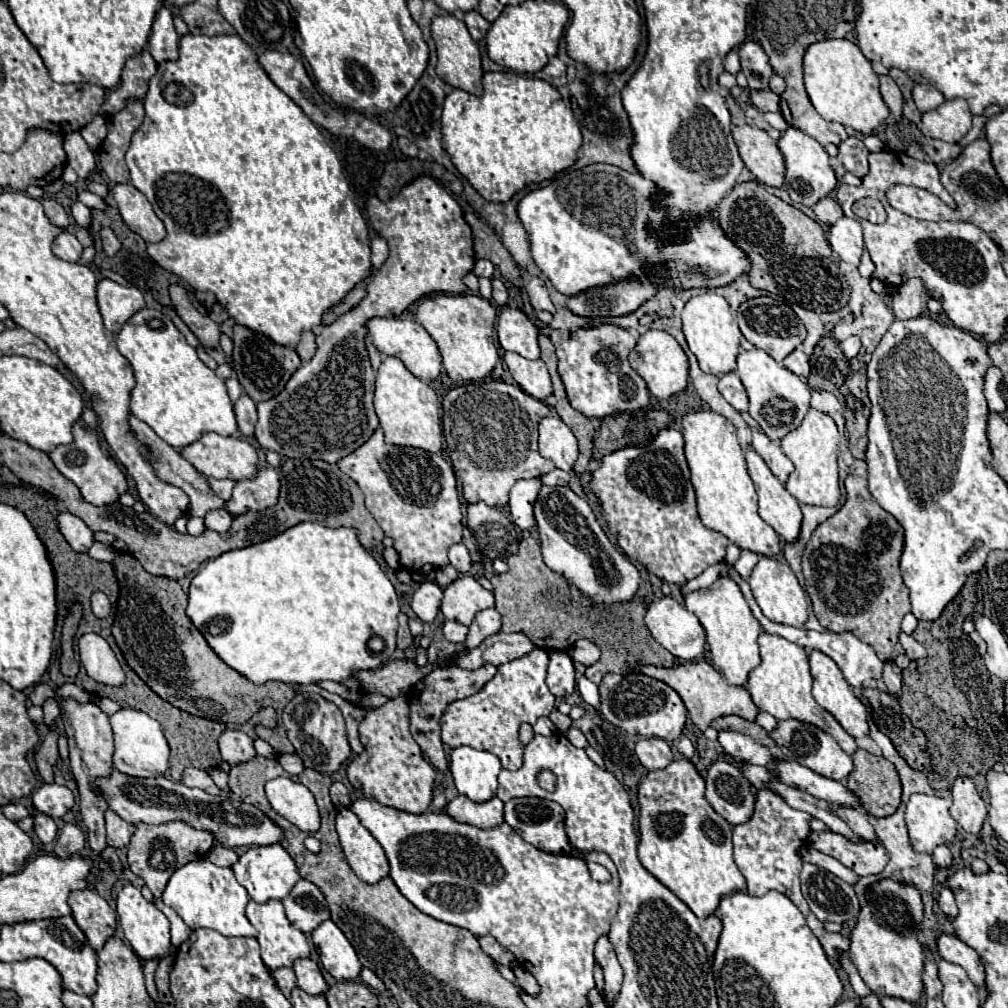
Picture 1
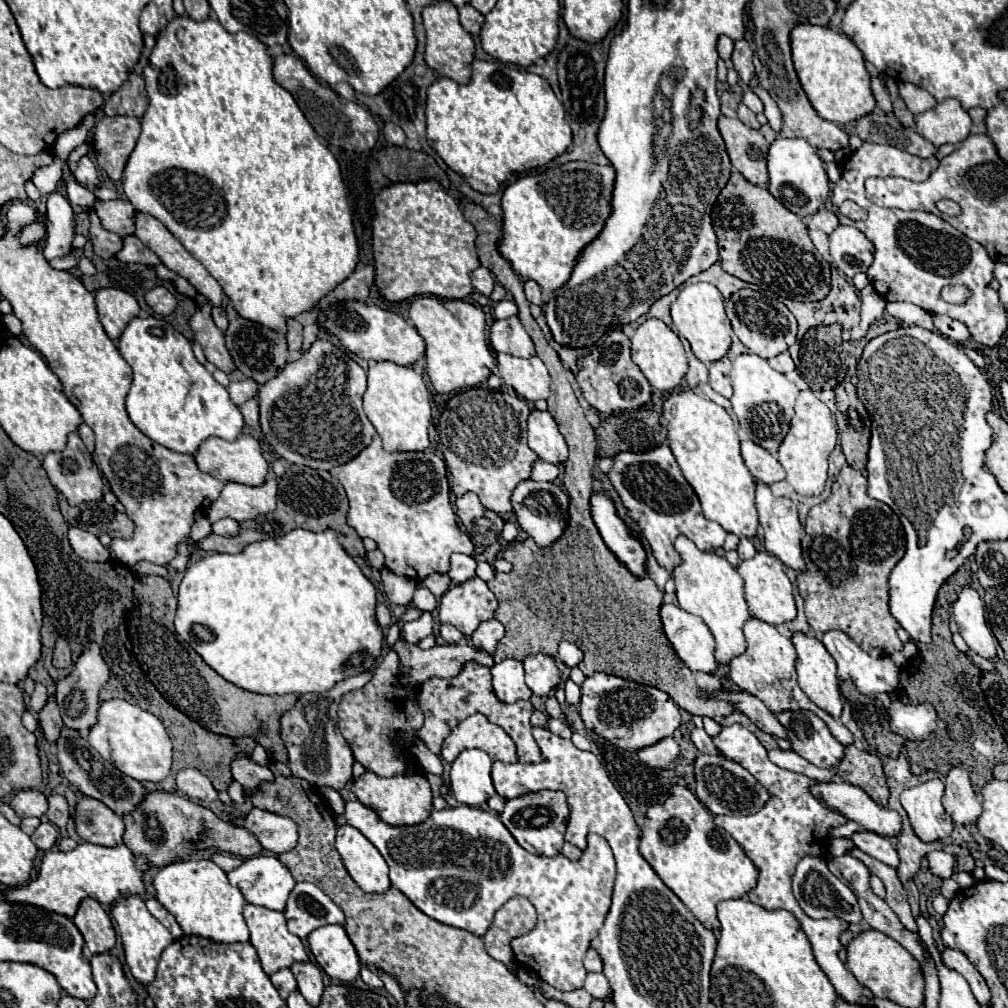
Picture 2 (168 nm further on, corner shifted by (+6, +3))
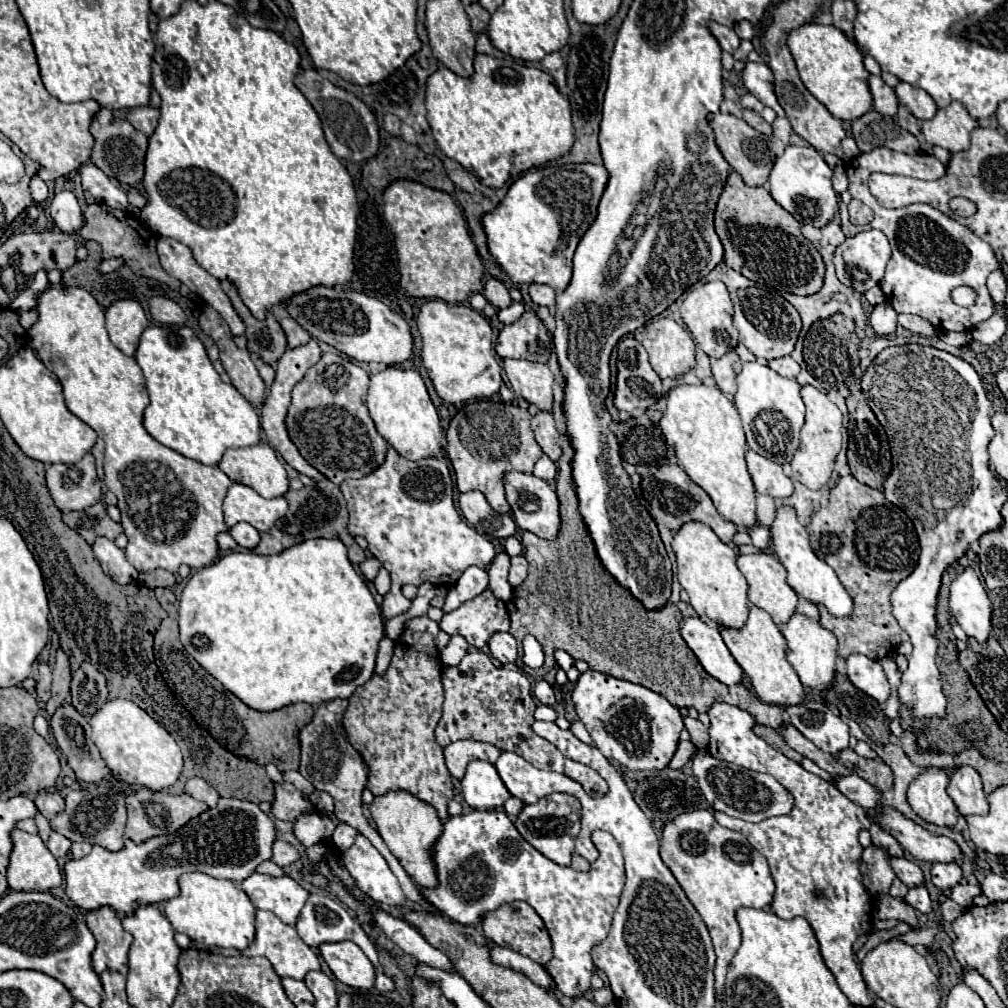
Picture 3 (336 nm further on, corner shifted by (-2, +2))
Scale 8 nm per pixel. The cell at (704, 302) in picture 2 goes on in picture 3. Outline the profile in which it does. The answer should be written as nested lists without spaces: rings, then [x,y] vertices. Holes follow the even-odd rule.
[[[710,281],[704,285],[696,285],[692,287],[680,307],[680,315],[686,323],[686,327],[690,329],[690,333],[694,335],[694,341],[698,343],[698,347],[710,357],[710,359],[720,359],[722,355],[726,355],[726,351],[730,351],[736,345],[739,333],[736,327],[732,325],[732,301],[728,297],[726,285],[722,281]]]

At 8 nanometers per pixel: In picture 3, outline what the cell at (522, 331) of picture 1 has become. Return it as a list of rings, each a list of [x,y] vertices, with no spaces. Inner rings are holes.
[[[526,311],[518,321],[504,325],[498,335],[496,353],[500,357],[546,363],[550,357],[550,347],[552,341],[544,323],[536,317],[534,311]]]

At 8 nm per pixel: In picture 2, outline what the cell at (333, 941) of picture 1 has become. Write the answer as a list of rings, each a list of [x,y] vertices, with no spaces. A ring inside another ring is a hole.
[[[322,926],[308,936],[310,950],[322,970],[340,982],[354,982],[360,974],[360,958],[342,926]]]

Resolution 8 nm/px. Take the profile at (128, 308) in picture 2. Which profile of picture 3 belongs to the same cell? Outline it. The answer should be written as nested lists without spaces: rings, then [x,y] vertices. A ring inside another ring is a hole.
[[[118,299],[106,309],[110,341],[126,355],[134,355],[142,331],[150,325],[142,305],[134,299]]]

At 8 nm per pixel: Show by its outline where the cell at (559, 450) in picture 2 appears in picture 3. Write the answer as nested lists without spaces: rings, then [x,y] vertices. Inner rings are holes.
[[[540,411],[532,419],[532,431],[534,431],[534,437],[536,437],[538,445],[542,447],[542,451],[552,461],[558,461],[562,457],[562,449],[558,445],[558,431],[556,431],[556,421],[554,421],[552,413]]]

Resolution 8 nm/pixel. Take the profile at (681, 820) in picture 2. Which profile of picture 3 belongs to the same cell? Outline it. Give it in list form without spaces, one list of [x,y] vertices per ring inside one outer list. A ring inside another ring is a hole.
[[[706,809],[686,811],[664,825],[660,857],[672,871],[690,903],[704,919],[716,947],[716,999],[724,997],[726,965],[740,945],[740,927],[734,911],[742,905],[764,909],[772,903],[774,883],[766,859],[736,831],[722,827]]]

